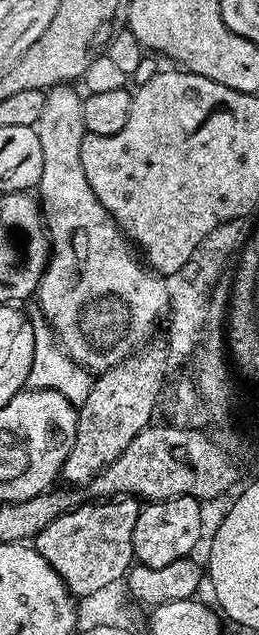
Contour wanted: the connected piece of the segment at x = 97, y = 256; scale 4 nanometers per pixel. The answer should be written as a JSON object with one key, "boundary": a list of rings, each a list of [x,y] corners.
{"boundary":[[[72,84],[56,85],[53,89],[45,93],[45,102],[43,103],[43,112],[39,114],[39,119],[35,126],[39,135],[39,144],[43,147],[43,175],[39,182],[39,204],[41,214],[45,217],[45,228],[49,231],[49,264],[46,266],[45,274],[41,277],[41,283],[37,286],[35,301],[41,306],[43,315],[46,316],[50,327],[56,334],[56,340],[59,342],[71,360],[79,364],[85,370],[93,375],[100,375],[123,363],[134,353],[138,352],[150,340],[149,336],[153,333],[153,328],[161,321],[161,316],[170,312],[169,299],[167,295],[167,287],[165,286],[165,277],[160,273],[154,273],[144,260],[139,256],[138,250],[132,241],[121,232],[121,228],[117,226],[117,220],[107,211],[107,207],[103,207],[103,203],[99,203],[99,199],[95,199],[95,191],[91,191],[91,183],[87,183],[87,174],[83,172],[83,159],[79,159],[79,151],[83,147],[83,139],[85,138],[85,124],[83,123],[83,107],[85,106],[82,94],[77,94]]]}

